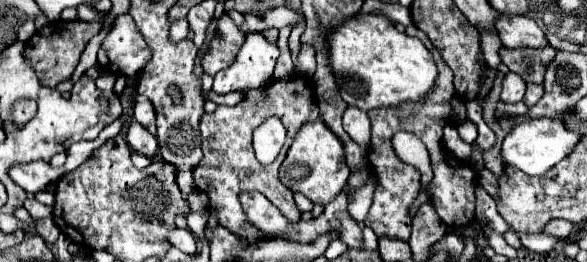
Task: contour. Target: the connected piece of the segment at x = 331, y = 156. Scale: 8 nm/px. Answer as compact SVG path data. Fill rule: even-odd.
M318 117L316 121L304 123L300 127L300 131L298 131L292 147L288 149L288 155L286 155L284 163L282 163L280 179L290 191L304 193L310 201L326 205L348 183L350 169L348 169L344 157L346 157L344 155L344 145L336 137L336 133L332 129L328 129L324 125L324 121Z

